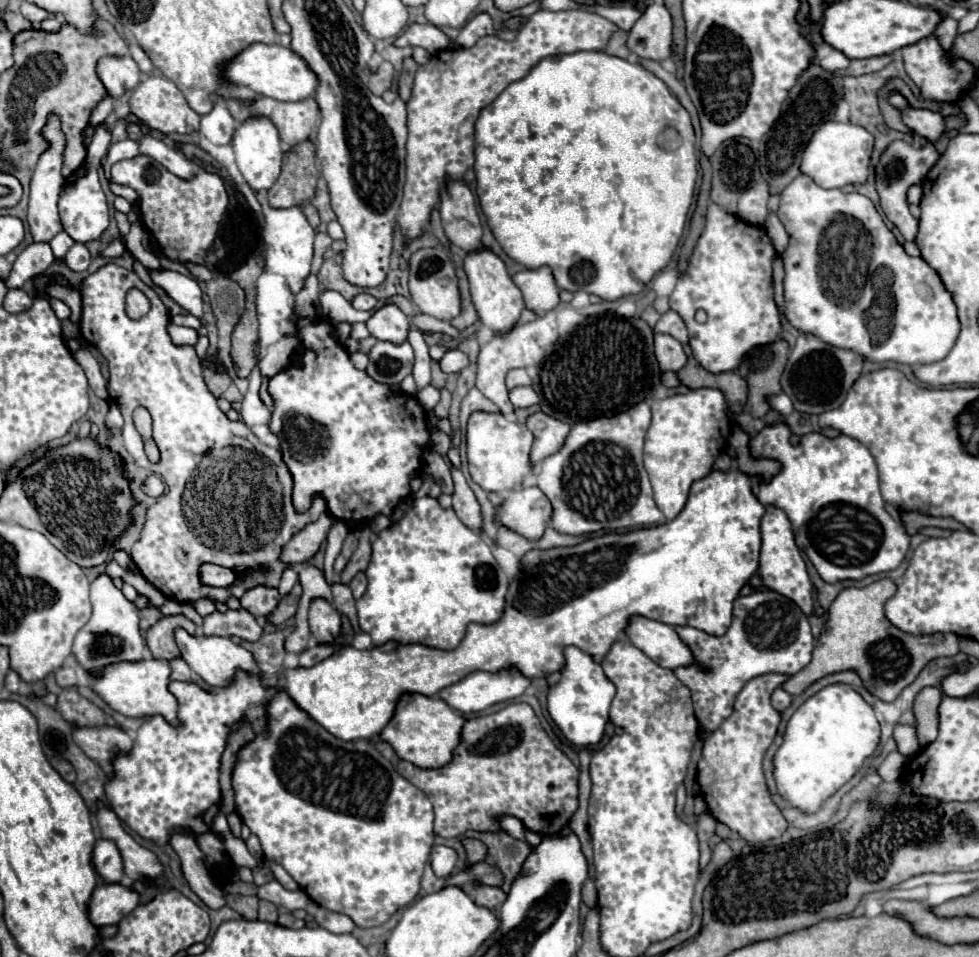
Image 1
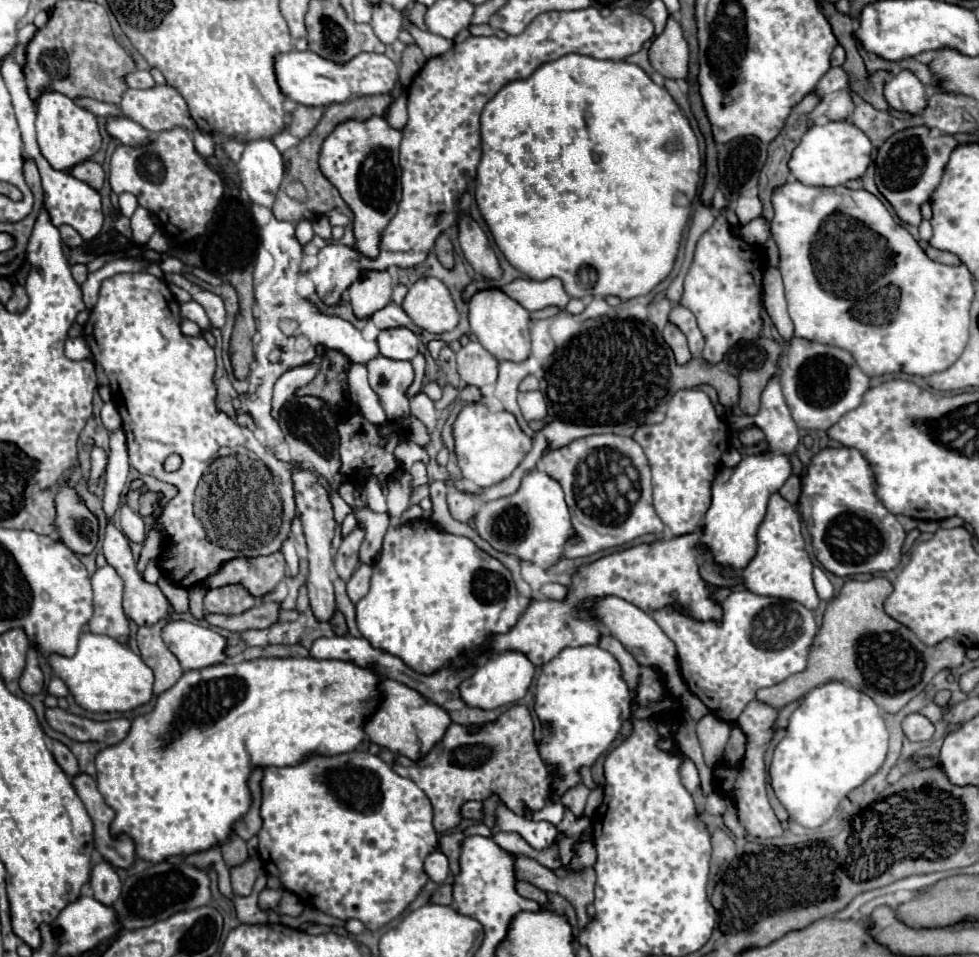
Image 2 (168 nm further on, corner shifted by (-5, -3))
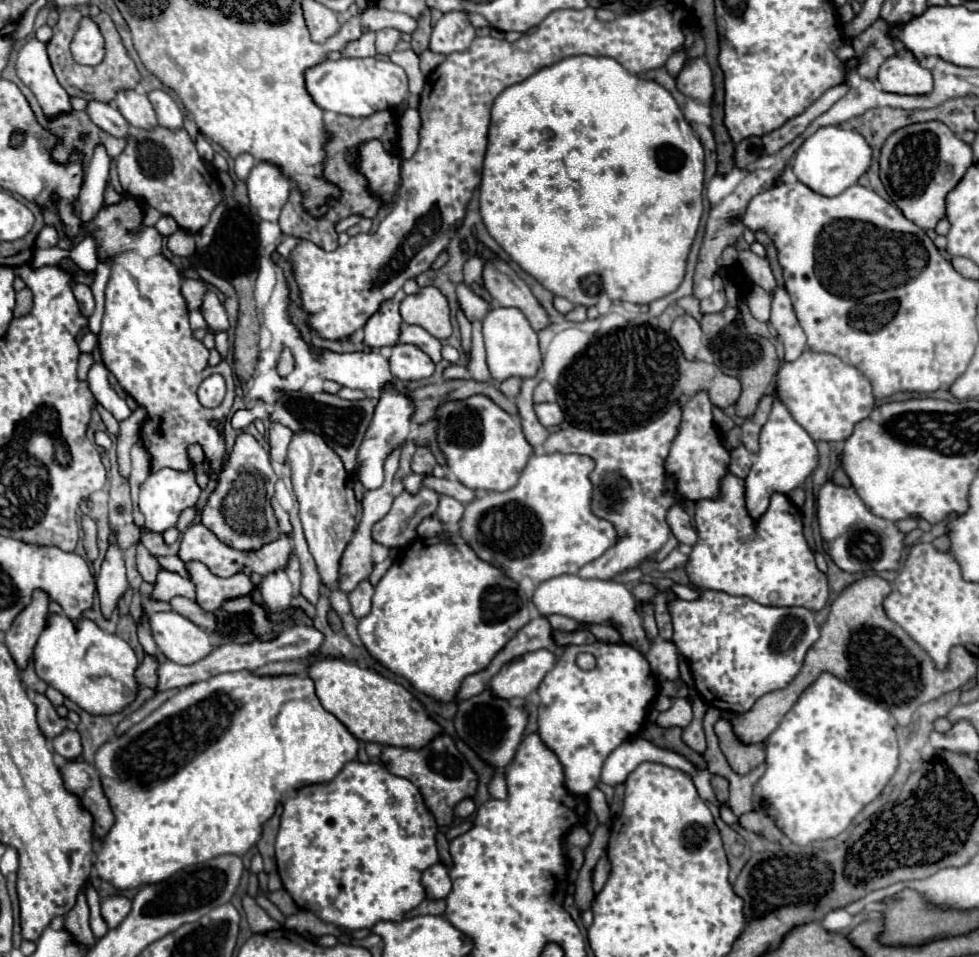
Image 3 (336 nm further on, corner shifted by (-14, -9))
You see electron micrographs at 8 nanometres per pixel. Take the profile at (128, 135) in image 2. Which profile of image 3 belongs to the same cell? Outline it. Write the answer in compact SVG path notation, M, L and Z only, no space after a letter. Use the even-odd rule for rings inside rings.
M91 101L87 107L87 113L91 115L93 123L97 127L101 127L105 133L119 137L119 139L127 139L129 137L129 129L131 125L127 123L127 119L119 113L119 109L107 103L99 103L99 101Z

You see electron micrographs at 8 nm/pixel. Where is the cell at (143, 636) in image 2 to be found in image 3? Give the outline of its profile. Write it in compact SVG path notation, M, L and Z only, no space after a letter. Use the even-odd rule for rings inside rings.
M145 653L145 659L143 659L143 663L139 665L139 669L137 669L137 681L139 681L141 685L145 685L145 687L157 691L157 683L159 683L157 669L159 669L157 655Z

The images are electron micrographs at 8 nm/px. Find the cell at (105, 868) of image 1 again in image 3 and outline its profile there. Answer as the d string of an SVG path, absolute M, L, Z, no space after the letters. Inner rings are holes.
M107 897L101 903L101 915L103 915L109 929L117 927L129 911L131 911L131 901L125 897Z

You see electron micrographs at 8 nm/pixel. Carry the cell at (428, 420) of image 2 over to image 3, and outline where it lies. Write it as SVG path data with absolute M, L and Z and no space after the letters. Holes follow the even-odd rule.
M419 445L415 455L413 455L413 461L411 461L411 471L429 475L433 471L435 463L437 463L437 459L435 459L433 451L429 449L429 445Z

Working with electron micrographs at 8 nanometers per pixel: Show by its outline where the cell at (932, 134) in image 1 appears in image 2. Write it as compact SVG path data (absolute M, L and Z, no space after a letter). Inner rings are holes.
M902 69L890 81L886 81L884 97L890 107L908 113L918 113L926 107L926 87L908 69Z

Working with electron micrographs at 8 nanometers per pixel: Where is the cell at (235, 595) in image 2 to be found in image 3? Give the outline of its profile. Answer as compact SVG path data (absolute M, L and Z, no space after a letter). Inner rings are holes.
M187 563L185 567L191 573L191 581L197 585L197 603L205 611L217 611L225 601L237 597L253 597L255 593L255 583L247 573L237 573L233 577L221 579L199 563Z

